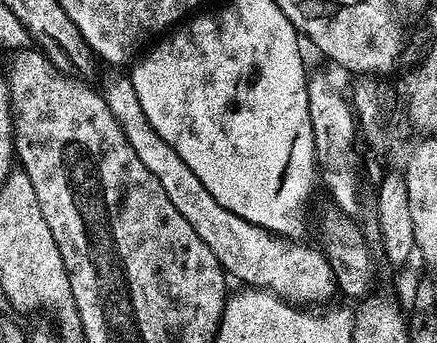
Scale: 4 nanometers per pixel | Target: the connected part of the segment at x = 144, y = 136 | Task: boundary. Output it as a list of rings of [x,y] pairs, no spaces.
[[[109,72],[106,76],[101,93],[105,97],[106,104],[111,108],[115,120],[123,128],[131,148],[147,164],[149,171],[163,184],[163,192],[171,196],[171,204],[183,212],[183,216],[195,232],[215,252],[215,256],[221,261],[226,275],[237,278],[250,278],[250,283],[261,288],[268,288],[274,292],[280,292],[286,299],[293,299],[301,304],[313,304],[309,302],[321,302],[329,298],[333,293],[338,293],[337,275],[335,266],[324,253],[321,254],[313,246],[308,246],[308,241],[283,238],[279,234],[273,234],[264,230],[261,226],[253,226],[247,220],[235,216],[227,208],[223,208],[203,188],[199,176],[179,160],[175,148],[151,128],[147,116],[143,112],[143,104],[139,104],[139,96],[135,96],[134,85],[123,72]]]

